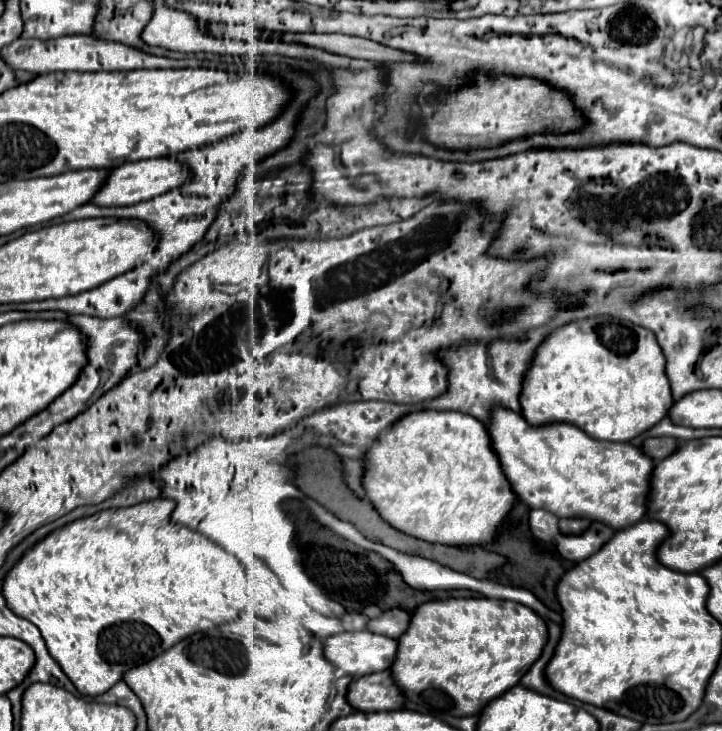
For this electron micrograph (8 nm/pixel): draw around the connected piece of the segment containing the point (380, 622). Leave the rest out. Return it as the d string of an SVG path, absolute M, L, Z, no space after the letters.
M393 608L393 610L387 610L383 616L371 620L367 624L367 630L385 634L385 636L393 636L397 640L409 628L409 620L411 620L411 616L405 610Z

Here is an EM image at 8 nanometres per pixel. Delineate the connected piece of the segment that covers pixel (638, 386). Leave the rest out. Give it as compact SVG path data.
M595 316L571 322L551 332L551 336L541 344L541 350L537 350L521 392L523 418L531 426L565 422L581 428L595 440L609 442L631 442L661 422L673 404L675 400L665 374L665 356L653 332L625 320L617 322L617 318L611 316Z

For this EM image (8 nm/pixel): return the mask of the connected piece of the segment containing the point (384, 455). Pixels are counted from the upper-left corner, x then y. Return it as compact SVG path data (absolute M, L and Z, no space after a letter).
M421 410L401 418L371 446L365 456L365 468L363 486L381 518L387 520L393 528L431 544L491 544L497 538L499 526L507 520L513 506L517 504L517 494L503 474L487 426L477 418L461 412Z

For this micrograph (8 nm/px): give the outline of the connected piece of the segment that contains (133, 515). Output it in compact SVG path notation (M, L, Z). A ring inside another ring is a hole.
M157 498L157 500L149 500L145 504L137 504L133 508L103 510L103 512L99 512L95 516L89 516L89 518L71 522L71 524L67 524L67 526L51 532L49 536L45 536L41 542L37 542L13 566L13 570L5 578L3 592L5 592L5 598L7 598L9 608L17 616L33 622L39 628L39 632L41 632L41 636L43 636L43 640L47 644L49 654L59 662L59 666L63 668L63 672L69 676L69 680L75 684L75 688L83 696L105 694L109 688L113 688L123 678L125 670L129 670L133 666L141 666L147 660L157 658L159 654L163 654L165 650L169 650L177 642L185 640L187 636L193 636L197 632L205 632L209 628L215 628L215 626L221 626L221 624L227 624L227 622L237 620L249 608L249 604L253 604L253 600L249 600L249 596L245 592L247 590L247 574L245 574L243 564L233 554L225 552L221 546L211 544L211 540L205 538L205 536L201 536L199 532L193 532L191 528L185 528L181 524L175 524L171 520L173 508L175 508L175 502L173 500L161 500L161 498Z

